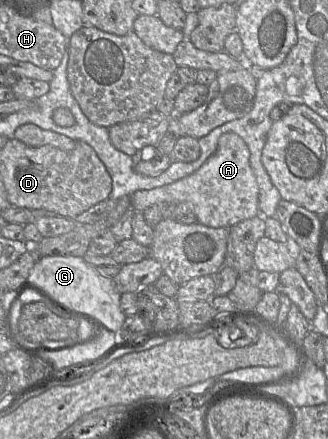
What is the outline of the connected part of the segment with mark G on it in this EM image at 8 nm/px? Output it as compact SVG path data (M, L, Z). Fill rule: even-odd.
M39 257L24 284L38 288L59 304L81 314L86 321L95 322L117 334L126 319L120 308L121 293L116 289L112 278L101 274L86 263L83 257Z

